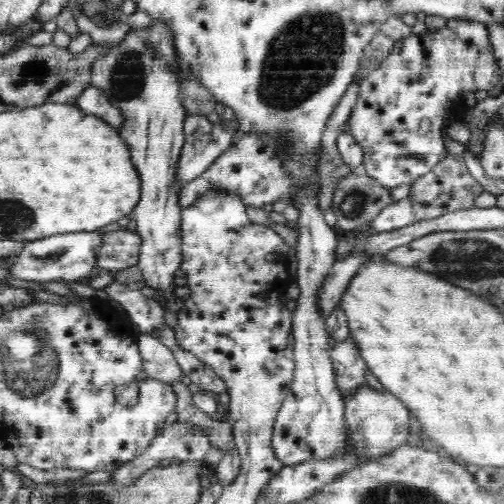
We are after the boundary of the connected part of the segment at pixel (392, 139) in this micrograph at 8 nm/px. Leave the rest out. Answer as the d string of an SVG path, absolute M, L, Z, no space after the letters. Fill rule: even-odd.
M447 19L443 28L421 35L412 34L396 41L392 52L360 84L358 101L341 132L351 134L362 147L362 165L366 176L392 190L410 185L410 182L434 169L444 156L448 156L442 128L454 103L460 100L460 92L491 91L493 86L499 84L503 73L498 60L487 25L469 19Z

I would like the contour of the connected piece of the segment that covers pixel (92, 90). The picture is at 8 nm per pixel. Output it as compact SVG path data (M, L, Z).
M92 85L85 87L84 90L77 95L75 106L86 115L100 117L102 121L107 122L117 131L124 124L124 115L122 111L104 96L104 93Z

